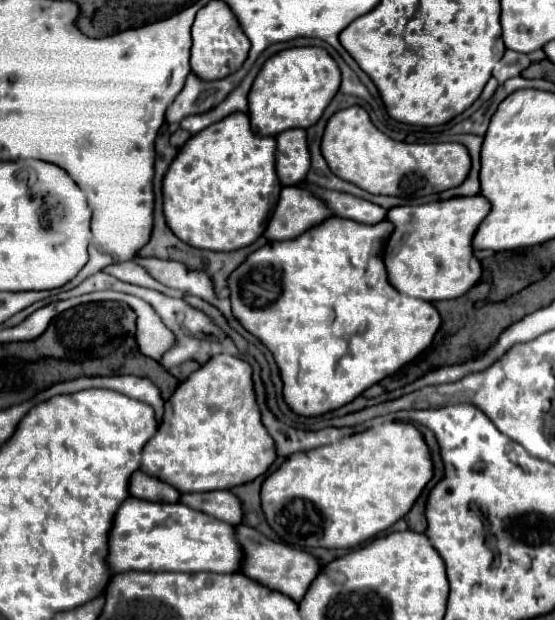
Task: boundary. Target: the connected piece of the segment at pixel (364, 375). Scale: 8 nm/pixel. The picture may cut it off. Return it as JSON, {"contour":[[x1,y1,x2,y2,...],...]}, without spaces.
{"contour":[[332,217,328,221,324,221,322,225,306,231,304,235,290,239,290,241,274,241,268,243,264,247,260,247,258,251,254,251,228,279,228,287,230,287,230,301,232,301,232,311,234,317,252,333,256,335,276,357,276,363,280,367,282,373,282,381,284,381,284,397,286,403,292,407,292,411,296,411,298,415,304,417,316,417,316,415,324,415,328,411,340,409,346,403,350,403,352,399,356,399,362,391,366,391,368,387,376,385,378,381,382,381,388,375,394,375,400,367,404,367,406,363,414,361,422,351,426,351,430,347,430,343,434,341,434,335,442,323,442,317,438,313,438,309,422,299,416,297,408,297,404,293,400,293,398,289,394,289,388,281,388,273,386,273,386,265,384,265,384,245,390,237,390,233,394,231,394,225,390,221,382,221,378,225,366,225,366,223,358,223,352,219,342,219,342,217]]}

